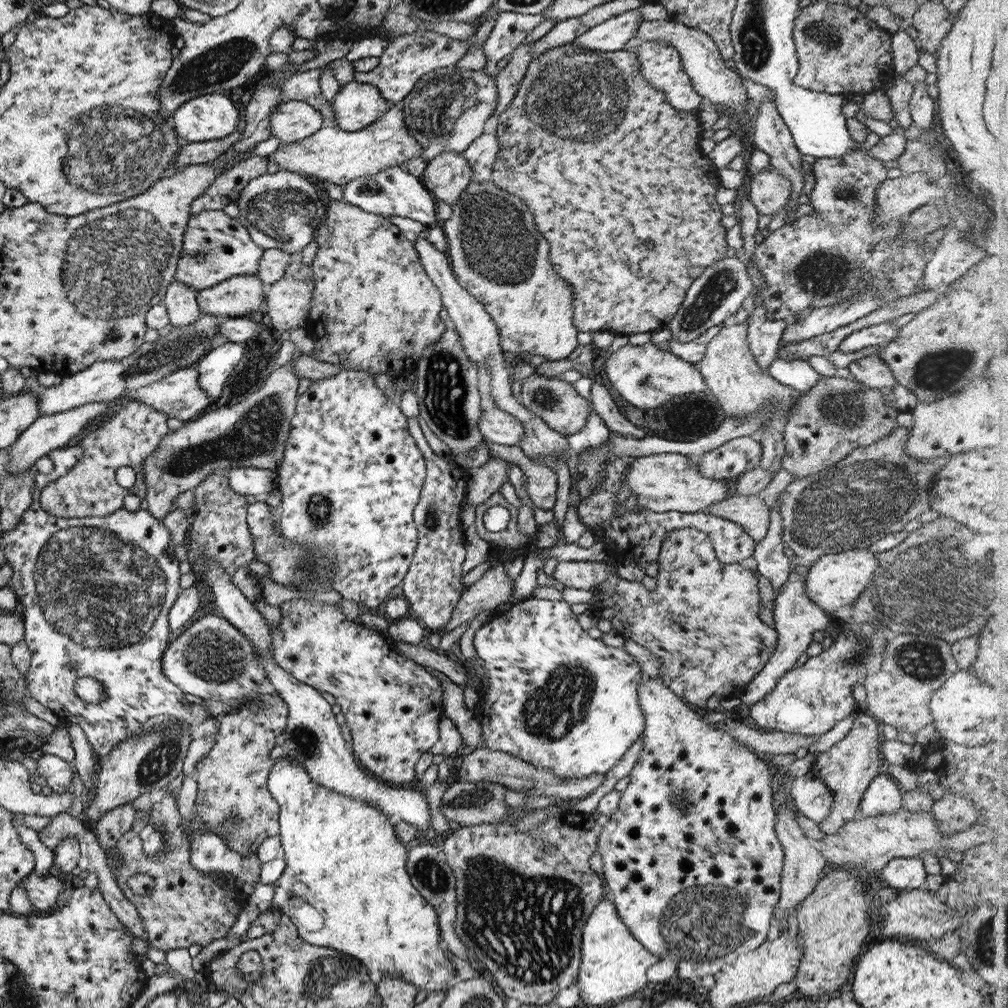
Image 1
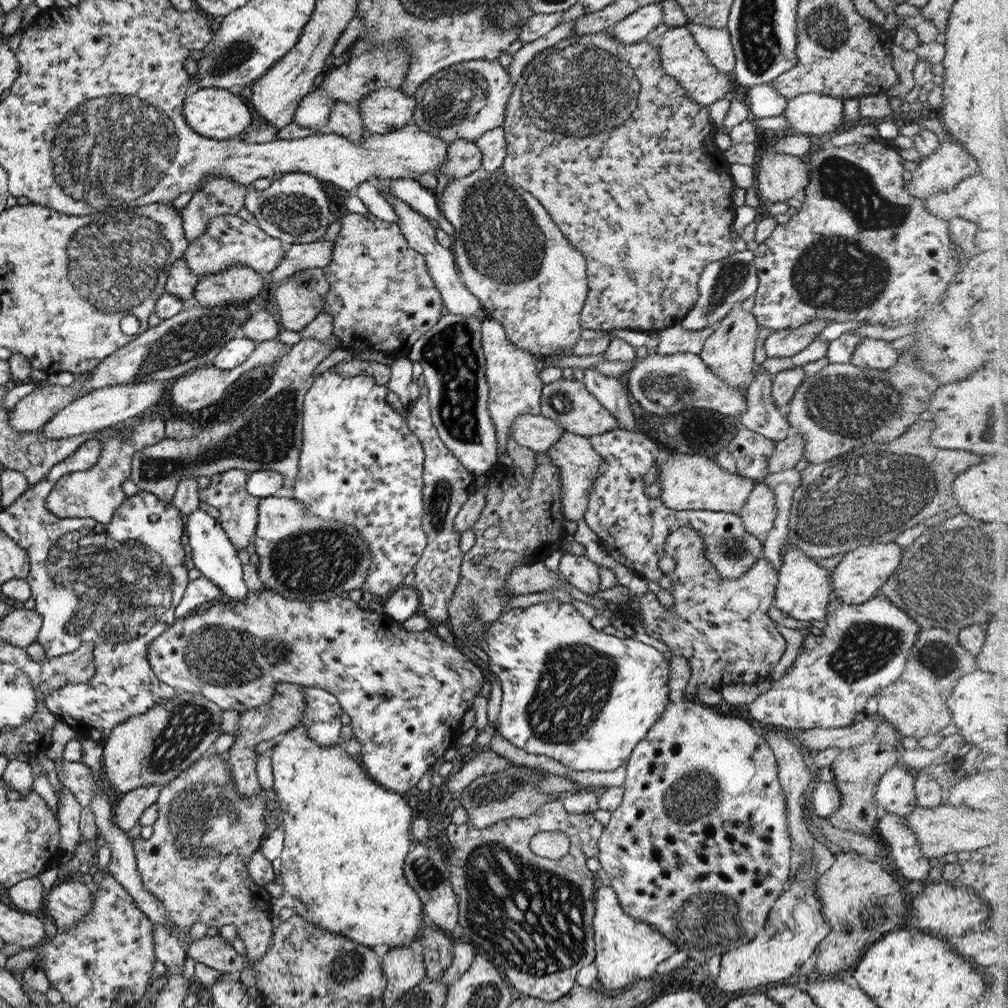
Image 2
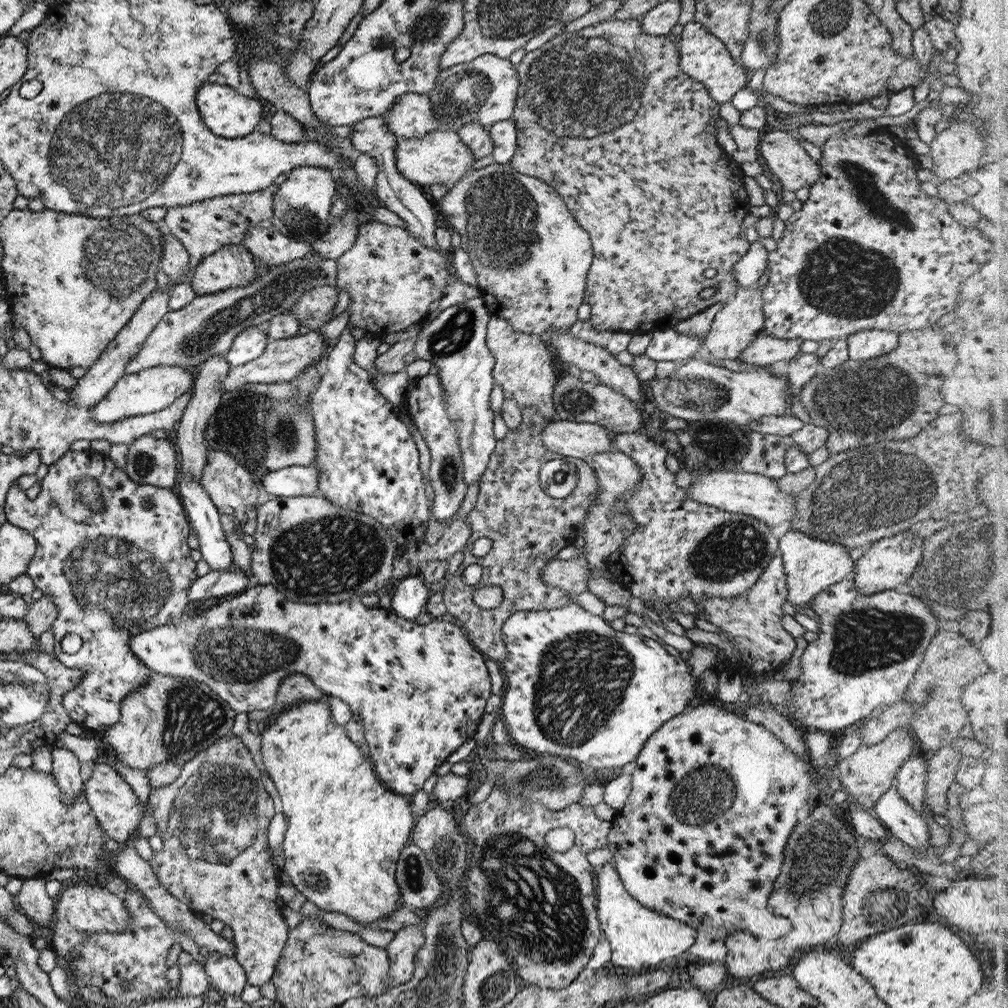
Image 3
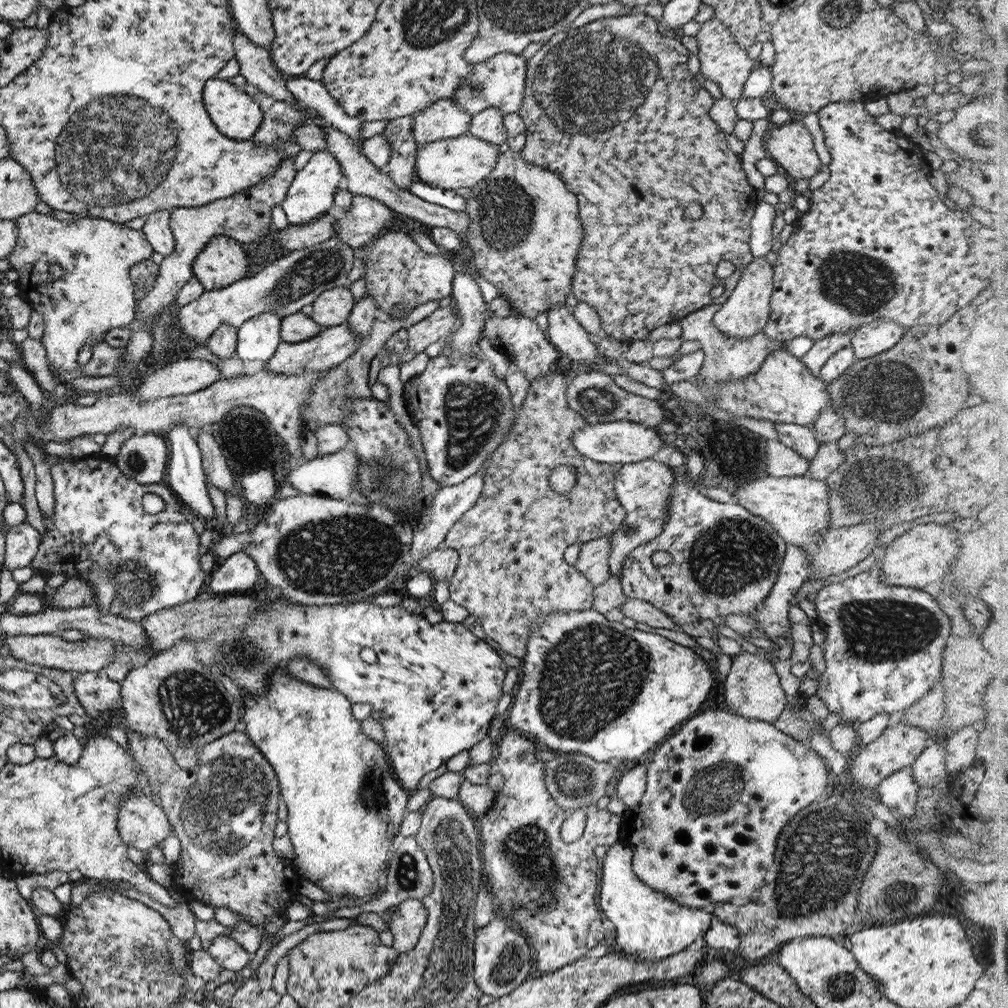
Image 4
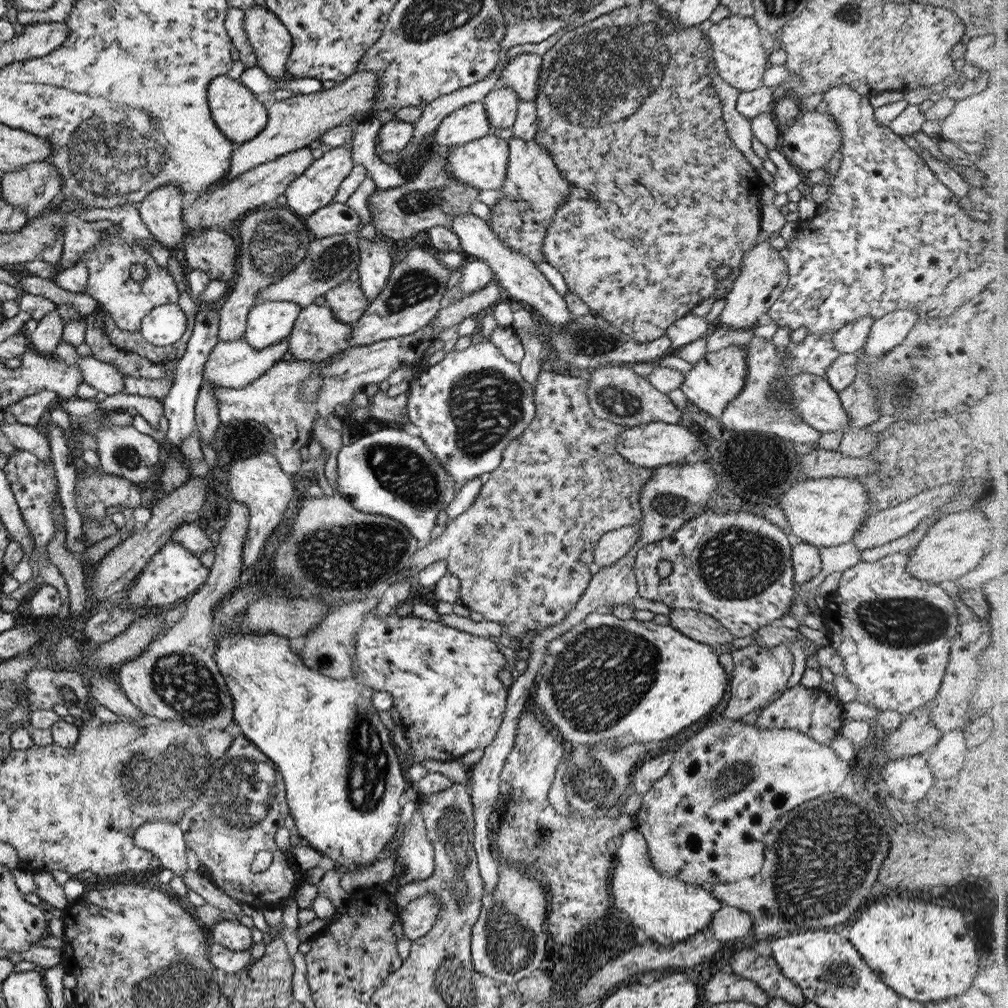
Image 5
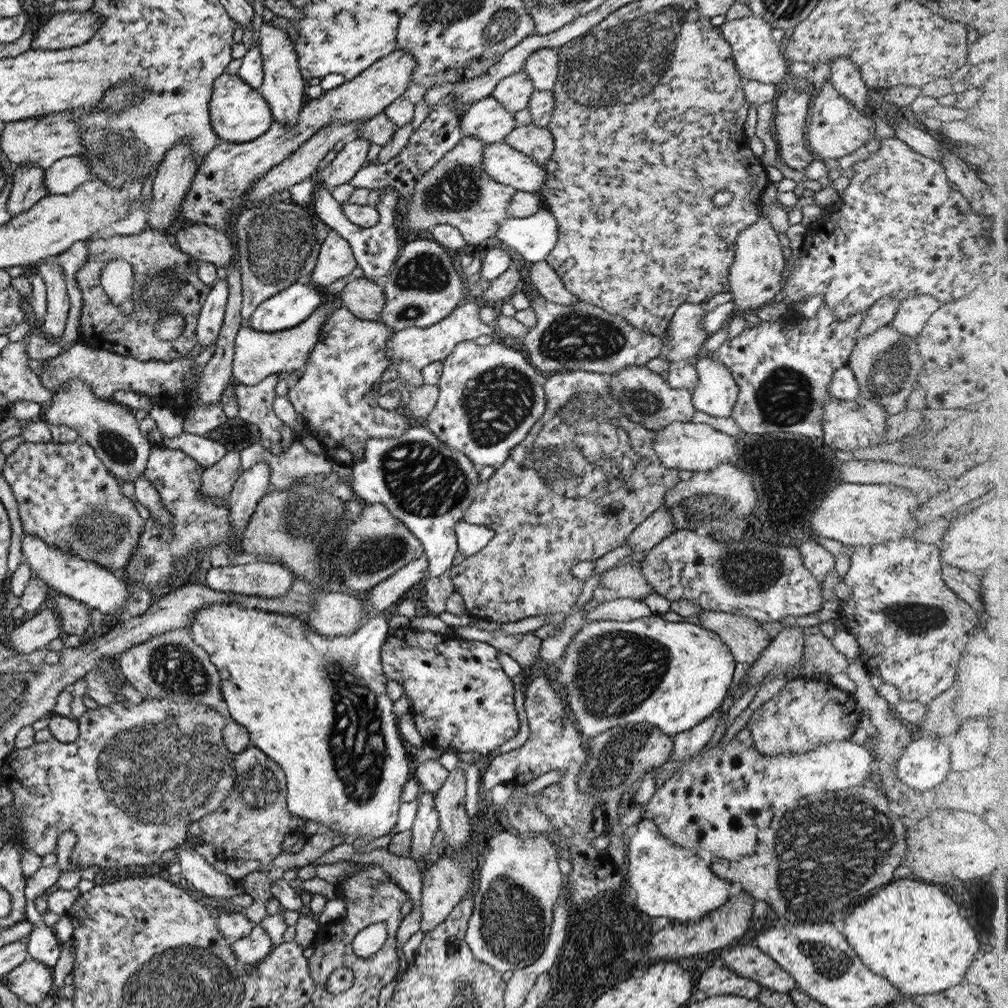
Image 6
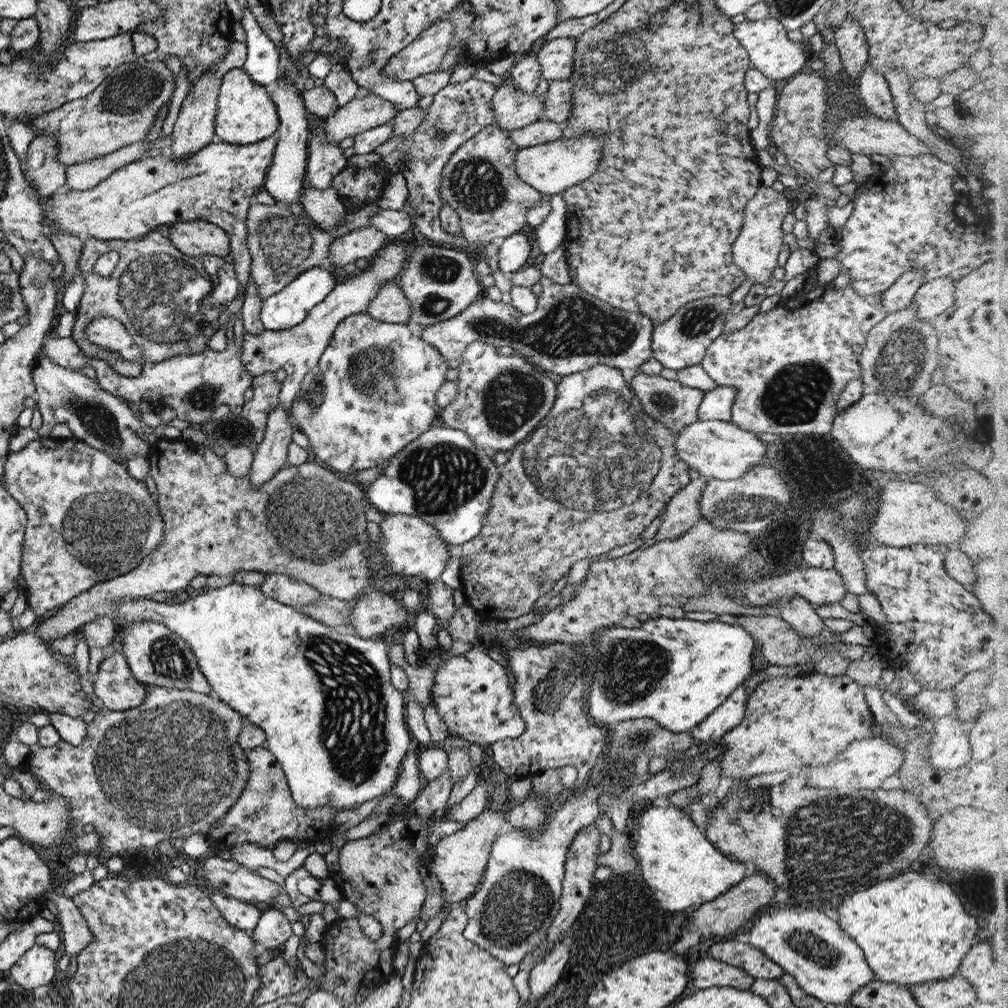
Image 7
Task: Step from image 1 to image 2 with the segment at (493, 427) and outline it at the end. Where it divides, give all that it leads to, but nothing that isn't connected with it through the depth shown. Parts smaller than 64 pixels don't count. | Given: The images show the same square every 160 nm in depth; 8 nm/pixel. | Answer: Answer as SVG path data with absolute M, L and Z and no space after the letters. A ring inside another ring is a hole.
M541 415L516 416L508 426L515 442L535 453L546 452L560 439L562 428Z

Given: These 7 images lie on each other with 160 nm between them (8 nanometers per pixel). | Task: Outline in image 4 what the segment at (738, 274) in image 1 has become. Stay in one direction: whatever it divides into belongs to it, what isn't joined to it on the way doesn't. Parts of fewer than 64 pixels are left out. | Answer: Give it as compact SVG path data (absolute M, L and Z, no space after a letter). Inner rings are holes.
M759 198L757 200L753 216L749 220L748 245L753 258L764 257L769 252L772 240L772 221L778 213L771 204Z

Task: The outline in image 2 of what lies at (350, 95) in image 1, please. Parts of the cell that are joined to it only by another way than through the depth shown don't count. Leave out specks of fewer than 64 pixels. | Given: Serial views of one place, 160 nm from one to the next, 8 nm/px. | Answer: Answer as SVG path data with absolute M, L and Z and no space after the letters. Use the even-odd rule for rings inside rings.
M386 87L365 95L356 109L367 132L385 134L412 123L413 104L412 96L403 96L401 90Z

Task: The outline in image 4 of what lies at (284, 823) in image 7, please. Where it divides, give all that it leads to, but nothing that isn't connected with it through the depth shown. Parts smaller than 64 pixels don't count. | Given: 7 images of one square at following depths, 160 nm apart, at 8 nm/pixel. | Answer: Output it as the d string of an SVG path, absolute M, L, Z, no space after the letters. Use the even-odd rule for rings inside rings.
M231 731L219 738L215 738L214 741L208 742L205 746L201 747L198 751L197 762L193 765L192 769L181 769L177 772L177 768L173 768L173 772L165 772L165 774L161 774L160 776L149 775L149 780L145 782L146 791L147 793L157 794L157 796L159 796L162 811L169 821L174 836L176 836L180 842L180 858L173 867L173 884L171 887L175 888L178 892L181 892L181 895L186 897L188 901L195 900L203 902L203 904L206 904L211 908L213 906L228 908L243 916L243 921L257 926L262 924L265 916L271 916L271 914L283 916L285 914L286 906L291 904L294 900L294 892L299 886L300 880L299 874L297 874L297 870L295 870L292 863L277 857L271 847L271 843L275 842L274 828L278 823L277 798L279 798L280 790L277 781L272 766L264 759L263 754L258 751L258 748L251 742L246 733L237 731Z

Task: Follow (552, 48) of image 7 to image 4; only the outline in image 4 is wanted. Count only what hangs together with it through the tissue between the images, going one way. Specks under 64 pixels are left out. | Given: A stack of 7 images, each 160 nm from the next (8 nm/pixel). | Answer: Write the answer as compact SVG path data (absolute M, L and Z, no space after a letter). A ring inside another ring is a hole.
M500 53L491 58L471 64L471 71L459 83L459 89L451 95L451 102L472 116L487 108L495 108L505 116L517 113L523 99L525 86L525 62L521 55Z

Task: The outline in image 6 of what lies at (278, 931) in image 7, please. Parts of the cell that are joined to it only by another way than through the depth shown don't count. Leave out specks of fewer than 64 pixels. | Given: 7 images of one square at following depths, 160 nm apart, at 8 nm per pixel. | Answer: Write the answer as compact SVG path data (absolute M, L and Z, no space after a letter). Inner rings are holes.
M259 923L252 926L247 936L230 943L230 949L236 961L246 966L261 961L264 956L267 956L272 947L267 932Z

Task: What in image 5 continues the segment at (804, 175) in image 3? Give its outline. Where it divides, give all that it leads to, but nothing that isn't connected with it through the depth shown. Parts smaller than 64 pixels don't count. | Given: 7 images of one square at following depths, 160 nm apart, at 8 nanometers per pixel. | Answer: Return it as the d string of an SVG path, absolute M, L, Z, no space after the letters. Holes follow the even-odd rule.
M821 105L817 110L800 114L791 126L780 131L777 150L786 158L787 164L808 173L826 167L832 156L839 156L840 139L840 130L834 118Z

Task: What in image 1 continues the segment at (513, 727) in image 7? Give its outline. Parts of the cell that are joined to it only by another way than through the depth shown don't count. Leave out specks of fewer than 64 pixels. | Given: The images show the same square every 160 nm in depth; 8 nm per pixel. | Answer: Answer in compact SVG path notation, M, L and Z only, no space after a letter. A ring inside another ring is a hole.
M292 599L282 602L278 607L281 614L279 624L270 629L272 661L299 683L333 696L341 708L344 724L350 730L350 748L359 766L387 784L415 784L417 759L439 738L437 726L443 712L443 687L440 680L428 673L423 665L395 652L393 642L385 642L381 633L346 618L334 604ZM205 613L167 644L161 656L163 676L182 693L202 700L223 702L256 696L258 690L266 687L266 674L253 658L253 648L245 638L234 626L227 624L219 613Z

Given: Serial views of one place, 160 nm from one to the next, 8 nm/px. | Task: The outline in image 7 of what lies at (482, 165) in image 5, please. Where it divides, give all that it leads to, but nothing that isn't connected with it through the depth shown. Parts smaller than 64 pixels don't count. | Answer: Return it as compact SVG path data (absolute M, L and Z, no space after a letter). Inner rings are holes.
M583 133L564 139L543 143L516 150L511 159L514 174L517 174L519 182L525 182L529 187L550 197L560 194L571 186L587 181L597 165L600 163L600 147L604 140L595 133Z

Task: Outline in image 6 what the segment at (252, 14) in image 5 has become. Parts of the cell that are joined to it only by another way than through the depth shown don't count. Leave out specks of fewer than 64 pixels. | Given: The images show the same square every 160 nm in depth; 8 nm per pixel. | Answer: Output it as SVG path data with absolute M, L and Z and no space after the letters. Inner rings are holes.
M263 21L259 28L258 44L263 64L263 79L256 92L265 100L272 120L285 126L294 126L299 109L305 102L306 81L299 74L293 37L283 29L274 28L269 21Z

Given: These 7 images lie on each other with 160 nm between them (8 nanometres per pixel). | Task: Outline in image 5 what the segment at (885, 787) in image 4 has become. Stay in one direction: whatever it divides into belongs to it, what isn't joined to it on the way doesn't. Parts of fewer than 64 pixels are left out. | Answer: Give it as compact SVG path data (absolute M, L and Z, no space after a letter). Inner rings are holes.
M919 753L887 761L881 778L889 794L903 802L913 803L925 796L933 784L933 775L926 761L926 753Z

